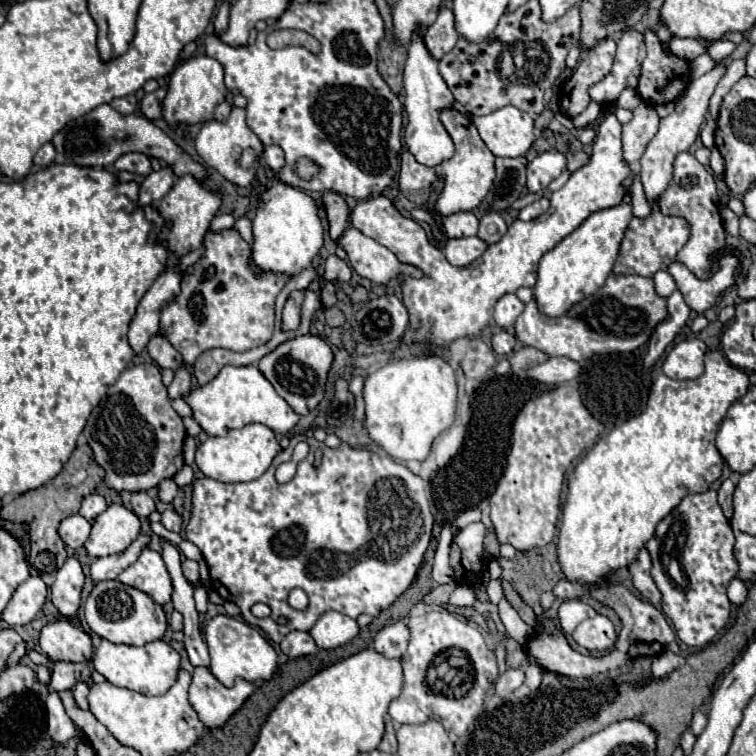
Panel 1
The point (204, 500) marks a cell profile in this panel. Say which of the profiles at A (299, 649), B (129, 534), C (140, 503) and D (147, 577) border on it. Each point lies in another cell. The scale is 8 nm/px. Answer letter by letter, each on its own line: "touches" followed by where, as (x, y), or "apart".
A: touches (292, 630)
B: apart
C: apart
D: apart

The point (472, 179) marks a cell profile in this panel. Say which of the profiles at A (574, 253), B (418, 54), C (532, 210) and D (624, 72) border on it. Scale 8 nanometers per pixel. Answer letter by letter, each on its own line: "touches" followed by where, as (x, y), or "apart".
A: apart
B: touches (448, 134)
C: apart
D: apart

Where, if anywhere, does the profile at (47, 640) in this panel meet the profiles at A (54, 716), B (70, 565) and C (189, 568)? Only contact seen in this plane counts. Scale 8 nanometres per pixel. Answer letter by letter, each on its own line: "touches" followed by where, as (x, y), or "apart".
A: apart
B: touches (68, 619)
C: apart

